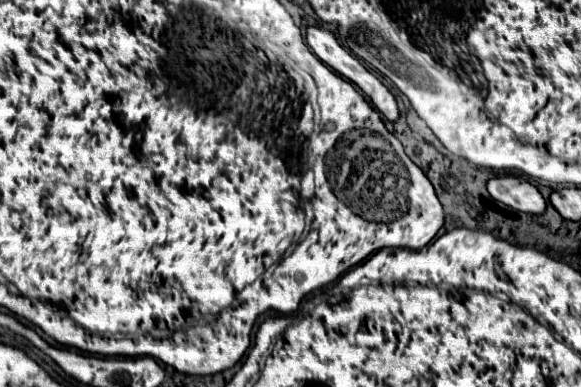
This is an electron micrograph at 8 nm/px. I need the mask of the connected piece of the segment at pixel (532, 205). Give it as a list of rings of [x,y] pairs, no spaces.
[[[516,175],[492,177],[488,179],[486,187],[492,199],[512,207],[514,211],[540,215],[546,209],[546,201],[542,199],[540,191],[524,177],[516,177]]]

